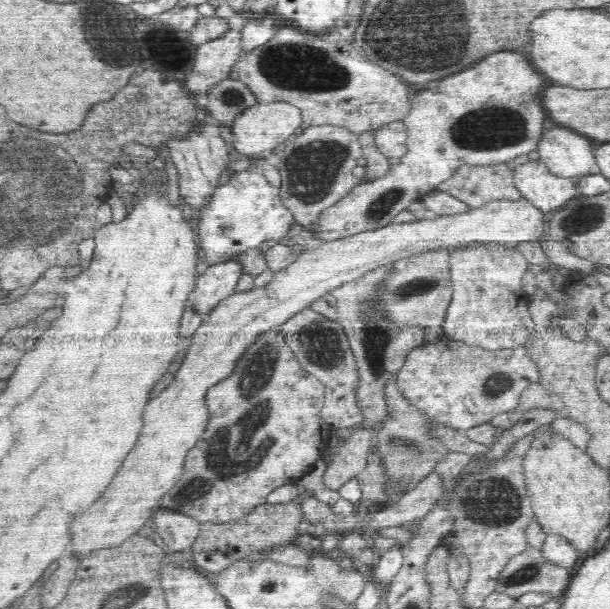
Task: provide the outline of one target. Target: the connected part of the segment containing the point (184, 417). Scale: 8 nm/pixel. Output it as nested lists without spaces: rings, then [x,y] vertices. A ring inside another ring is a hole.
[[[521,197],[517,200],[498,199],[490,201],[488,204],[478,208],[471,208],[465,213],[458,213],[447,217],[429,215],[423,221],[389,223],[385,227],[359,232],[352,236],[347,236],[335,241],[319,241],[319,246],[309,247],[298,253],[297,259],[285,267],[275,272],[273,281],[263,287],[253,288],[251,291],[237,293],[224,298],[212,309],[204,318],[203,324],[199,326],[197,332],[191,337],[191,345],[187,349],[187,355],[181,363],[178,371],[174,373],[174,381],[171,385],[155,397],[155,401],[149,401],[143,413],[143,429],[141,437],[137,439],[137,445],[129,453],[129,457],[123,461],[119,475],[113,477],[109,491],[101,495],[101,499],[91,505],[85,513],[73,517],[71,523],[71,533],[73,533],[73,553],[83,553],[89,555],[92,551],[115,547],[121,545],[128,537],[142,532],[151,523],[151,511],[155,509],[157,501],[165,497],[169,489],[175,487],[175,483],[183,475],[183,465],[185,465],[185,455],[189,449],[193,449],[207,429],[209,421],[209,409],[207,403],[201,403],[203,397],[207,395],[209,387],[213,387],[217,381],[223,381],[229,377],[241,359],[241,353],[245,353],[249,345],[253,345],[257,339],[268,332],[269,329],[285,324],[293,315],[309,308],[316,300],[327,294],[331,289],[335,289],[349,281],[355,281],[372,269],[394,263],[397,260],[417,255],[427,250],[441,249],[447,247],[455,250],[469,244],[503,244],[509,247],[520,247],[537,240],[545,229],[545,212],[531,205],[529,201]]]

